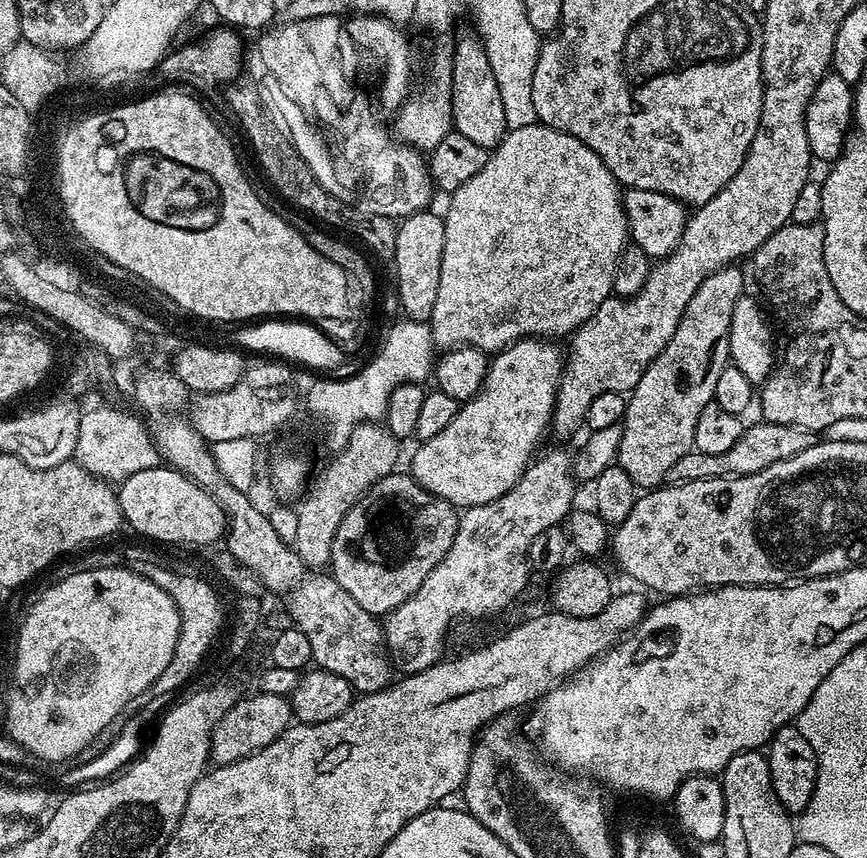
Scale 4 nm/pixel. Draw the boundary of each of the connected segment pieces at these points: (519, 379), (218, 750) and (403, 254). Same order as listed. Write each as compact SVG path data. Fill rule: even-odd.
M529 338L515 340L507 348L501 348L491 357L479 394L473 400L463 401L458 414L454 414L454 419L439 434L434 434L434 438L421 440L415 445L417 448L412 456L410 475L428 491L429 497L437 496L448 504L457 504L460 510L467 510L494 502L520 480L537 451L535 448L539 446L540 439L544 432L546 436L552 423L556 391L565 361L562 352L552 344L555 343Z
M257 691L254 696L237 699L232 707L216 724L212 732L210 760L219 766L236 762L242 758L261 752L270 742L274 742L294 723L292 704L287 696Z
M425 210L415 212L412 216L403 217L396 224L394 238L394 262L391 267L396 271L396 296L400 299L400 308L409 320L431 321L434 302L438 302L438 278L442 274L442 250L446 246L444 217L438 211Z

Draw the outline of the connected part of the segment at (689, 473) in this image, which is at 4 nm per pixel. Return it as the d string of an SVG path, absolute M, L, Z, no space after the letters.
M749 423L738 438L738 442L734 442L734 446L730 446L730 450L725 450L722 454L702 454L695 450L682 454L682 458L678 458L678 462L674 462L674 466L670 466L668 480L674 484L683 484L714 478L729 480L731 476L758 474L758 470L766 470L766 466L774 466L774 462L779 460L794 458L794 454L802 454L802 450L806 450L818 442L815 432L807 432L785 424L759 423Z

